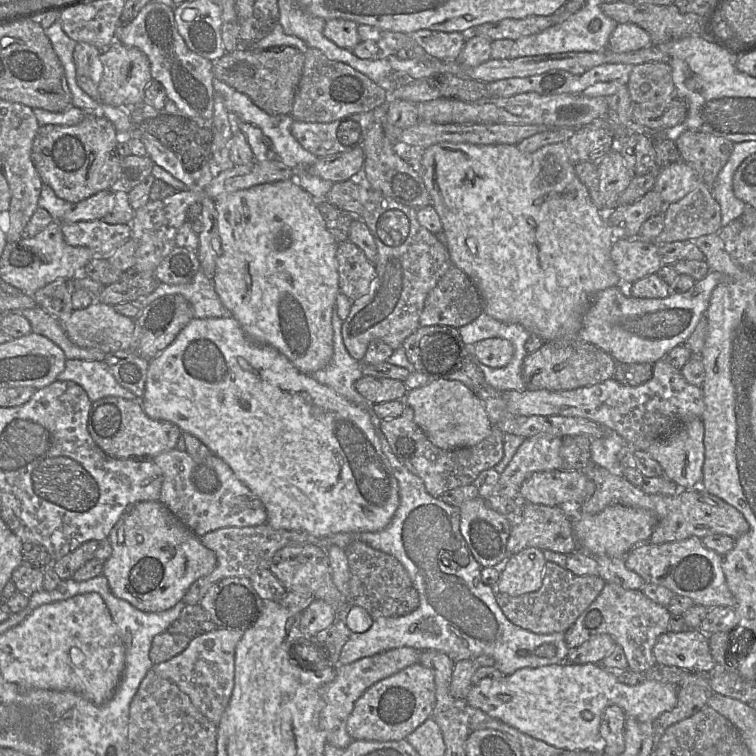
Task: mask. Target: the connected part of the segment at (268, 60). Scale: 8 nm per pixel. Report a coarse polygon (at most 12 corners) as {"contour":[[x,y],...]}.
{"contour":[[295,47],[237,48],[214,78],[270,115],[291,114],[304,66]]}

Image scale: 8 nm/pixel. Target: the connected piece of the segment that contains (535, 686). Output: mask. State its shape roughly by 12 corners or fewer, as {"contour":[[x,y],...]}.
{"contour":[[601,664],[522,668],[465,700],[553,747],[604,751],[608,706],[654,722],[678,687]]}

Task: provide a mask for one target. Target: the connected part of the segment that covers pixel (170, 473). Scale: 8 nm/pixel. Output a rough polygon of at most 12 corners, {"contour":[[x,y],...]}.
{"contour":[[213,453],[155,456],[159,502],[198,537],[266,523]]}

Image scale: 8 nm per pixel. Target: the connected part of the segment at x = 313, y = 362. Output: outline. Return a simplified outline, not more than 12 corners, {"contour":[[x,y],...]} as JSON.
{"contour":[[295,179],[214,201],[214,287],[251,341],[333,356],[339,244]]}

